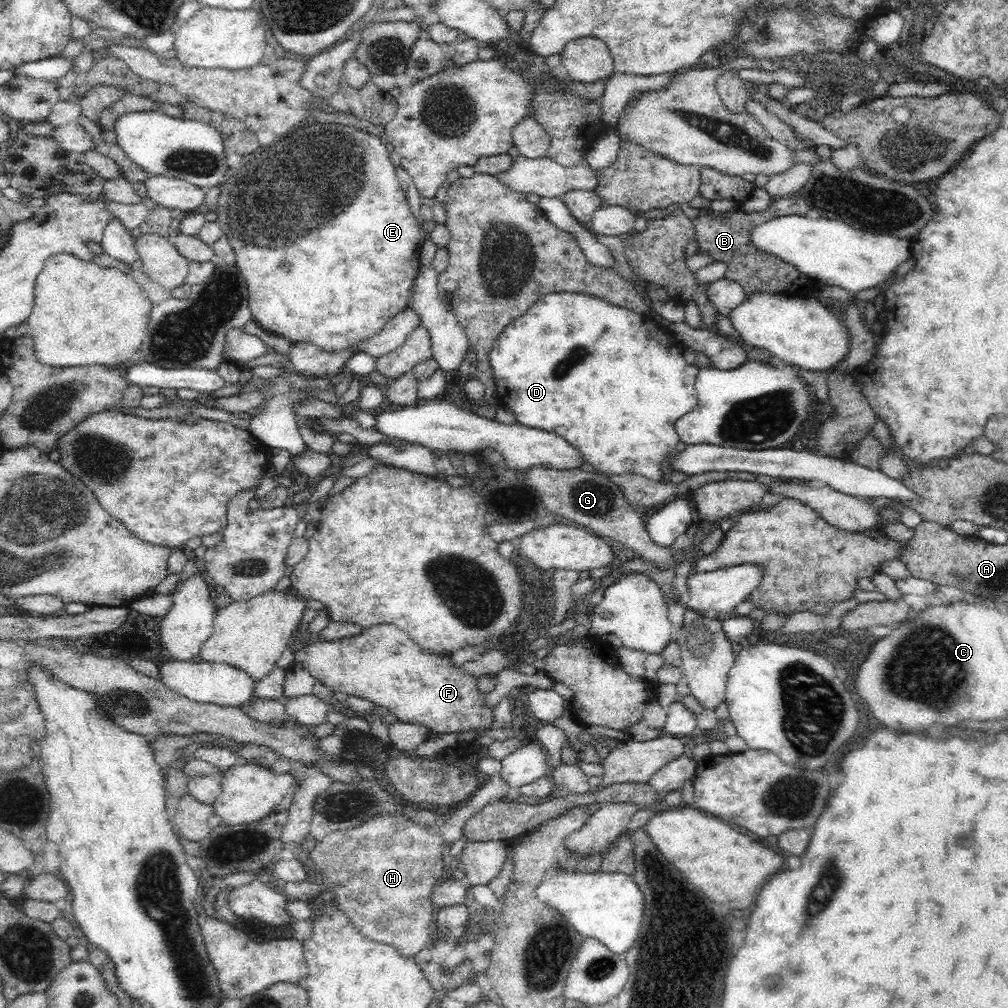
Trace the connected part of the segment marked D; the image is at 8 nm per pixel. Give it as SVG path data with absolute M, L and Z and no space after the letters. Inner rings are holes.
M556 292L537 300L522 316L507 324L504 330L500 331L489 352L488 362L492 367L492 376L495 377L495 398L498 398L499 404L514 413L518 423L530 428L554 432L558 436L564 437L566 443L574 447L576 451L580 451L584 461L603 475L638 474L654 482L666 482L668 470L665 468L665 460L676 453L677 444L681 442L675 429L676 421L681 416L688 414L698 402L694 386L699 369L684 361L685 349L672 332L654 321L652 314L634 312L610 304L597 296L576 292Z

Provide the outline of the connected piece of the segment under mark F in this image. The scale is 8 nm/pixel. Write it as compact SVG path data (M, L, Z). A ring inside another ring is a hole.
M380 624L375 627L364 628L358 634L354 636L346 636L346 638L340 638L338 640L315 642L309 641L302 646L298 646L295 651L295 663L299 663L304 667L315 680L320 681L320 683L327 686L330 691L340 692L347 694L348 696L355 696L358 698L364 698L364 700L369 700L372 702L373 706L383 706L388 710L388 714L394 714L397 720L406 723L420 725L428 728L432 735L435 734L450 734L450 732L459 733L460 731L472 731L478 729L490 729L493 725L493 708L495 706L488 706L485 702L485 696L490 692L485 692L479 682L478 678L474 674L470 674L463 669L463 665L456 665L451 661L451 655L432 655L425 648L422 648L419 644L413 642L409 638L408 634L401 631L400 628L392 624Z

